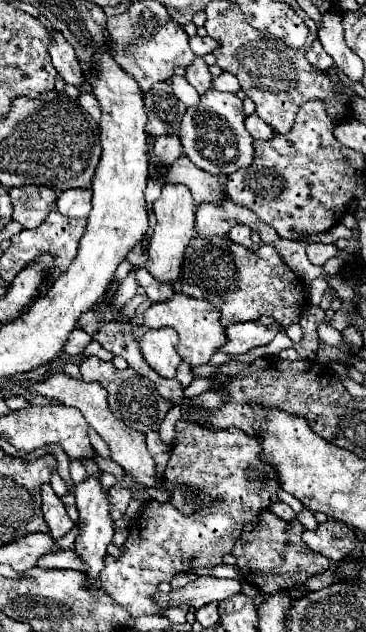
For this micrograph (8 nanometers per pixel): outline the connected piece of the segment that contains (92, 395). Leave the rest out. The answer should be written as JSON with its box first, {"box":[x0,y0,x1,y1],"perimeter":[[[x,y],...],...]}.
{"box":[26,371,162,487],"perimeter":[[[58,371],[58,373],[50,373],[46,379],[42,381],[28,381],[26,383],[26,389],[34,395],[42,395],[46,399],[54,399],[58,403],[64,403],[64,405],[72,405],[76,409],[82,411],[84,419],[88,421],[88,425],[106,441],[106,445],[110,447],[110,457],[122,465],[138,483],[142,483],[144,487],[154,487],[156,481],[162,483],[162,475],[156,473],[156,465],[154,465],[154,459],[150,455],[150,451],[146,449],[146,441],[144,441],[144,435],[126,427],[126,423],[118,421],[112,411],[108,409],[108,403],[106,403],[106,389],[98,383],[98,381],[92,381],[92,383],[86,383],[82,379],[74,379],[70,377],[68,373],[64,371]]]}

